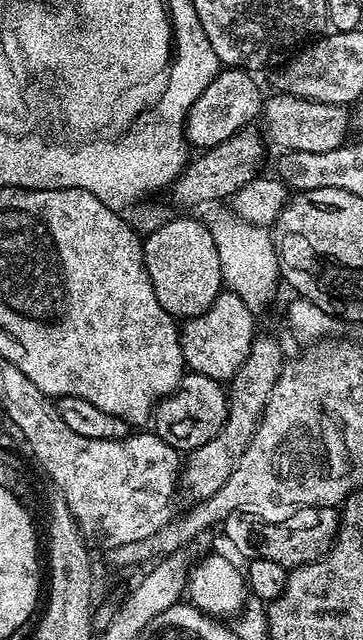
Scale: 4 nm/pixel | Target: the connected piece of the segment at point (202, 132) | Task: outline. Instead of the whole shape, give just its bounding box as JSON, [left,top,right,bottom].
[184,68,263,148]

